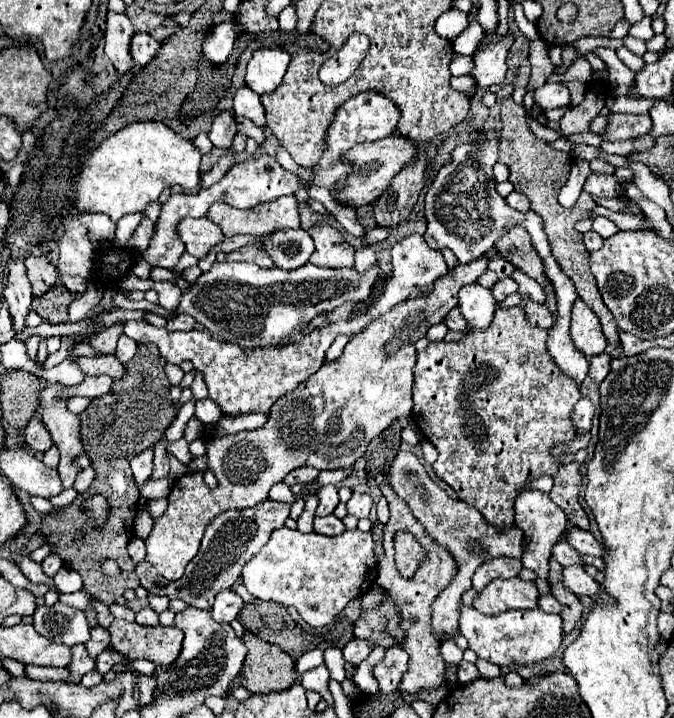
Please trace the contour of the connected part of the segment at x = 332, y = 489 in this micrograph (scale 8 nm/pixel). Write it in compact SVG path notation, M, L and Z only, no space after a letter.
M322 486L318 492L318 510L316 516L328 516L334 512L334 508L338 506L338 490L336 486Z

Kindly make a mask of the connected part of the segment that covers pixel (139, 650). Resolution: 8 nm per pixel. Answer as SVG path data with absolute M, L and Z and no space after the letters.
M114 620L108 630L114 650L122 652L130 660L154 660L156 666L164 667L178 658L184 639L183 632L175 626L147 627L136 622Z

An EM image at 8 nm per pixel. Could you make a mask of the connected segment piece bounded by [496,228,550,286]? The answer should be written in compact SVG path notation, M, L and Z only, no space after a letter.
M508 228L502 234L502 240L498 242L496 250L518 270L534 278L540 286L550 286L550 280L544 272L544 262L536 252L530 234L524 228Z

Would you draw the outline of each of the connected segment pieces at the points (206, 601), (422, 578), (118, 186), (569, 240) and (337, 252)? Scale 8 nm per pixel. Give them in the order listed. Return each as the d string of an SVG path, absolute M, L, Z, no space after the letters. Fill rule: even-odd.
M264 500L254 508L246 508L246 510L230 510L224 512L220 516L216 516L212 520L212 524L206 528L204 538L202 538L202 546L196 554L196 558L192 558L192 562L186 566L186 572L180 580L166 580L164 576L158 574L158 570L150 564L150 562L140 562L136 564L136 576L140 580L140 584L150 592L150 594L158 594L158 596L168 596L172 598L180 598L184 600L188 606L200 608L200 610L208 610L214 604L214 598L220 590L230 588L244 564L252 558L252 554L256 554L270 538L270 532L274 528L284 526L290 506L286 502L274 502L274 500Z
M386 474L382 478L378 478L378 486L382 490L382 494L386 496L388 504L390 504L390 520L384 524L384 538L382 538L382 546L384 546L384 558L380 560L378 564L378 576L376 576L376 582L382 584L392 600L398 604L400 608L400 616L402 616L402 628L406 630L406 642L402 642L402 648L410 654L410 666L402 678L402 684L400 684L400 690L402 694L414 694L414 692L420 692L420 690L426 690L426 688L438 688L442 682L444 682L444 658L440 654L440 640L438 636L434 634L432 630L432 602L434 598L452 582L452 578L456 576L458 572L458 564L456 564L456 558L442 546L438 544L428 532L426 528L414 518L410 506L406 504L406 500L402 500L394 488L388 484L388 478ZM398 532L410 532L416 542L422 546L422 550L426 552L424 554L424 560L420 562L420 568L418 568L418 574L414 574L414 578L410 580L404 580L398 572L396 572L396 566L394 566L394 536Z
M134 122L106 138L82 164L74 202L80 210L104 212L118 222L122 216L144 212L148 204L158 202L164 188L172 188L174 184L186 190L196 188L200 160L202 154L194 142L182 138L164 122Z
M506 96L502 100L502 130L500 130L500 156L498 160L504 162L510 168L510 182L514 184L516 192L522 192L528 196L530 200L530 208L542 218L544 222L544 230L548 234L548 242L550 242L550 250L554 260L560 264L562 272L574 282L578 296L594 310L594 314L600 318L602 324L602 332L608 340L608 344L612 348L620 348L620 338L618 338L618 326L616 320L612 316L612 312L606 308L606 304L600 298L598 286L596 286L596 278L592 276L590 268L588 268L588 250L582 242L584 234L576 230L576 224L580 220L592 218L592 208L596 208L594 198L582 190L578 202L572 208L564 208L558 202L558 192L560 188L566 184L568 174L572 170L572 158L566 152L558 152L554 148L550 148L544 140L536 138L532 134L532 130L526 124L526 110L522 106L518 106L510 96Z
M314 226L310 236L316 244L310 264L322 268L352 268L354 248L344 240L344 236L332 226Z

